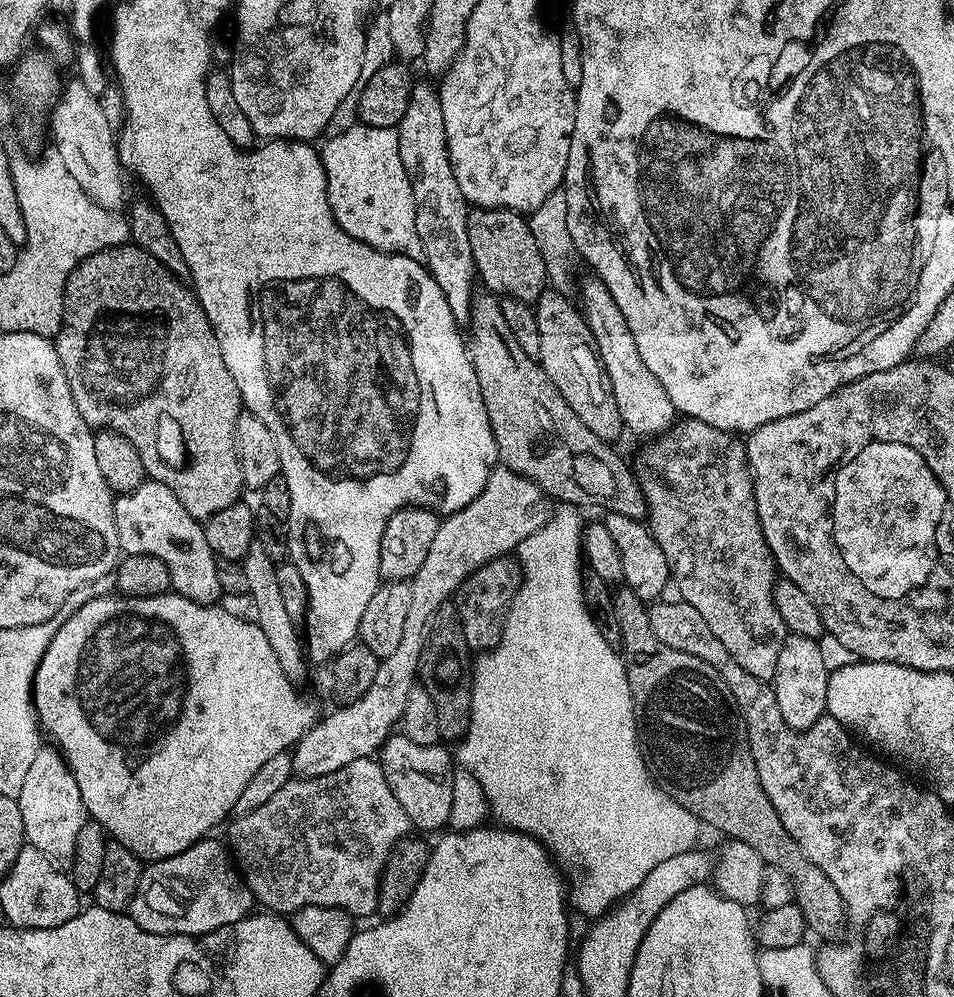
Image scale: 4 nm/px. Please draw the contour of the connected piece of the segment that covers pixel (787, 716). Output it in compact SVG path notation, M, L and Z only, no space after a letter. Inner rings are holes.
M791 634L787 636L778 654L776 672L770 681L778 702L778 710L782 710L782 718L786 726L803 730L814 726L814 722L818 722L818 718L825 715L828 707L826 702L828 674L826 665L822 662L822 650L817 641L805 636Z

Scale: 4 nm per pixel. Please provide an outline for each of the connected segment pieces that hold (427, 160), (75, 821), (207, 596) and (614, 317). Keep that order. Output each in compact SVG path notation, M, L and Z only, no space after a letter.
M413 83L410 106L406 106L406 114L402 114L396 133L398 154L414 194L414 222L418 226L418 238L422 238L423 263L434 282L438 282L438 290L446 294L446 303L450 305L457 324L467 325L474 295L472 279L475 281L478 276L470 250L470 234L466 230L470 205L462 190L458 190L458 178L454 178L450 166L440 95L433 85L431 88L428 84Z
M42 746L36 751L34 762L31 763L30 770L26 773L22 794L18 799L22 810L22 830L27 847L42 850L42 854L46 854L46 858L55 868L71 869L74 858L74 842L77 841L78 830L82 830L89 815L84 809L82 794L78 790L78 782L74 782L74 774L69 770L63 755L55 747Z
M145 479L137 488L119 493L113 499L112 509L121 553L159 558L162 566L170 570L171 591L179 596L199 604L216 604L221 599L218 558L210 550L210 542L206 542L204 525L186 514L186 506L174 498L174 490L170 490L170 486Z
M592 274L589 277L580 288L578 304L596 344L606 378L610 378L610 390L614 390L618 414L622 414L622 422L629 433L647 438L659 437L677 423L676 407L670 402L666 390L662 390L662 382L658 382L646 362L642 362L642 354L638 354L638 345L634 343L634 334L630 334L630 326L626 326L626 318L622 318L622 310L618 310L618 302L614 302L610 290L606 290L599 276Z

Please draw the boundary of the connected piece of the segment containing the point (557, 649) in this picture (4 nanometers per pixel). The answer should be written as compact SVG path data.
M560 506L549 515L548 521L542 525L537 532L530 534L530 538L526 538L521 544L516 547L514 553L515 559L520 565L522 573L522 579L520 581L520 589L516 592L516 597L512 599L512 604L508 608L508 615L504 617L504 629L500 635L499 642L496 643L495 648L489 649L488 654L480 654L475 657L474 667L471 669L471 682L470 691L472 693L472 703L468 705L468 727L464 729L462 735L459 737L458 743L454 748L454 756L461 765L466 766L469 771L475 774L478 778L478 782L482 784L482 791L488 800L488 811L493 817L497 816L499 823L506 828L513 828L515 832L521 832L527 836L533 836L534 839L543 844L548 849L549 853L565 869L568 868L581 868L582 871L576 876L576 885L571 885L570 888L570 904L573 909L576 908L584 916L592 916L591 918L599 918L604 916L617 902L629 896L634 890L638 890L638 886L642 886L642 882L646 879L646 874L650 874L650 870L654 870L654 866L660 865L662 862L666 862L666 858L674 858L674 854L682 854L683 852L693 851L694 845L692 844L696 840L696 835L699 834L700 828L702 829L701 821L696 819L694 814L690 814L690 810L686 810L682 807L679 802L670 796L670 794L663 791L663 789L657 787L655 780L652 779L651 774L648 772L648 768L644 764L644 758L641 755L640 745L638 743L638 721L636 718L636 708L632 705L632 695L630 694L630 682L626 678L626 670L624 669L624 661L621 653L617 651L615 647L608 645L604 638L598 632L598 626L595 625L595 618L587 610L587 606L584 603L584 579L585 573L582 571L582 541L584 538L584 529L586 527L585 521L580 521L581 514L575 507Z

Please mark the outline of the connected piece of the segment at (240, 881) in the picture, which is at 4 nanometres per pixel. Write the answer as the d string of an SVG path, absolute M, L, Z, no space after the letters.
M212 839L199 840L194 846L182 850L182 854L151 861L141 871L134 898L130 898L126 912L143 932L159 936L204 936L246 918L253 911L253 894L244 883L244 877L240 875L229 849L221 841L220 845Z

